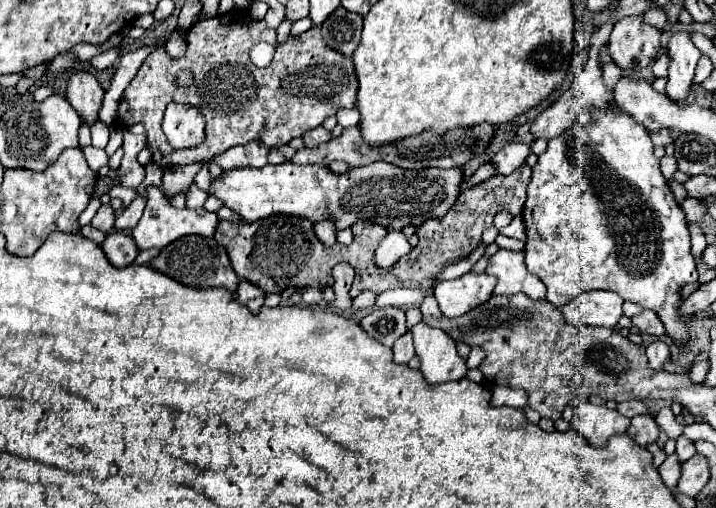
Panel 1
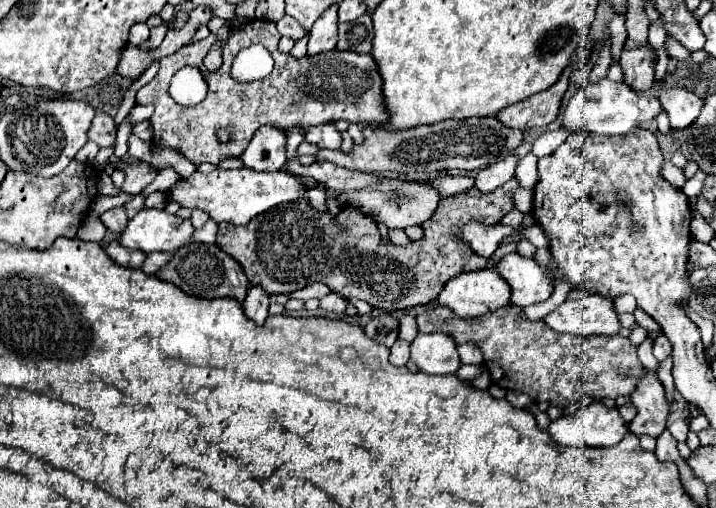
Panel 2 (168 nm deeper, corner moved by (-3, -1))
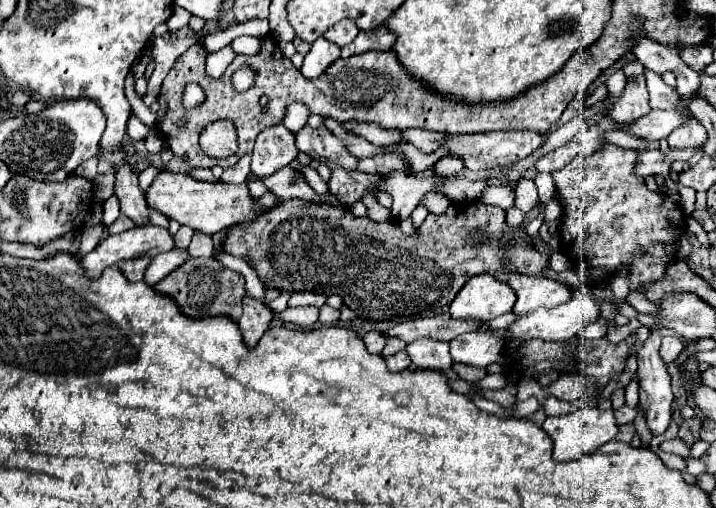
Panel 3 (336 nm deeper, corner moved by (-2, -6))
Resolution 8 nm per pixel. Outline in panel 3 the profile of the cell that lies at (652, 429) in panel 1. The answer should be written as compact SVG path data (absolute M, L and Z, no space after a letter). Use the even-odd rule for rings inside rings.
M657 331L637 351L637 375L639 375L639 407L647 413L647 427L653 435L663 435L671 421L671 379L667 365L659 355L661 337Z

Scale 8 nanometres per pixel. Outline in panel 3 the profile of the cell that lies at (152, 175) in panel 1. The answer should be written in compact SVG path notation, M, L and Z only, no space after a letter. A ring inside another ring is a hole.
M182 225L179 231L173 236L174 248L186 249L188 248L191 238L194 234L194 230L188 226Z

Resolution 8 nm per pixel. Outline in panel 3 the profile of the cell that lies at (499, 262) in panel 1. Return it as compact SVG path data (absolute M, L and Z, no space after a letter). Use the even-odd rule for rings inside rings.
M515 273L509 277L509 285L517 293L517 301L513 307L515 315L525 315L527 311L533 311L537 307L557 307L561 303L567 303L573 295L567 285L547 277Z

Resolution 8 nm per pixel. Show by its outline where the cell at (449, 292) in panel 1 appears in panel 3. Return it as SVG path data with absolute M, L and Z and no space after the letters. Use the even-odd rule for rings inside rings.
M491 275L471 277L449 305L453 319L491 321L509 313L515 305L515 291Z

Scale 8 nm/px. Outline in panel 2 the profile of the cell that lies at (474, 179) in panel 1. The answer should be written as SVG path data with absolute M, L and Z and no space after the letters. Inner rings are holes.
M442 176L442 178L436 178L432 184L446 198L446 196L454 196L454 194L470 190L474 186L474 178L468 178L468 176Z

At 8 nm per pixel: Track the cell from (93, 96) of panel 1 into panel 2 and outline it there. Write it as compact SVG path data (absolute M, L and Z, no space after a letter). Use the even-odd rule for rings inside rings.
M98 110L96 116L94 116L94 122L90 126L90 140L96 142L100 148L104 146L112 146L116 142L116 126L114 126L114 120Z

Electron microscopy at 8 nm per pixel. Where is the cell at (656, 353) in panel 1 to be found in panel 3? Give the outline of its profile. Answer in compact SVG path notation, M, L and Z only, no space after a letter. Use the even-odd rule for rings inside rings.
M671 335L663 337L663 343L661 343L661 357L663 357L663 361L671 363L683 351L683 347L685 347L685 343L681 339L671 337Z

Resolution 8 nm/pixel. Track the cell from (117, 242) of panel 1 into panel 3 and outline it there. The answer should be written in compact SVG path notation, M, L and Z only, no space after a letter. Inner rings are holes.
M129 259L125 263L119 263L117 267L123 271L123 275L129 281L141 281L145 269L149 267L149 263L151 263L151 259Z

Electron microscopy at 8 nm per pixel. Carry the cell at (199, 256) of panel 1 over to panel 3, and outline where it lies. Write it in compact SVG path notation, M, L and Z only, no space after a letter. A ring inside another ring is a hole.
M199 257L199 259L187 259L177 271L169 273L161 283L157 283L153 289L157 293L171 297L179 311L191 319L205 319L205 317L229 317L237 321L241 317L241 299L245 295L245 279L243 275L227 269L217 261L215 257Z

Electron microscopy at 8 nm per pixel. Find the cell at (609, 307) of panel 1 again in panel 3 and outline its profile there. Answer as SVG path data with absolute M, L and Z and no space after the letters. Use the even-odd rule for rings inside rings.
M577 287L573 291L573 297L569 303L557 305L557 307L541 307L537 311L531 311L523 317L519 317L509 329L509 337L519 339L519 341L529 341L529 339L541 339L541 341L569 341L575 335L579 335L589 323L597 321L599 317L599 305L593 301L593 295L587 287Z

